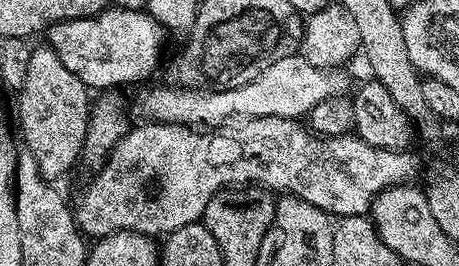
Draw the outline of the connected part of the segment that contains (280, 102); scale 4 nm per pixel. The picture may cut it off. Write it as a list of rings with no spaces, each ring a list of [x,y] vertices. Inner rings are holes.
[[[301,55],[276,59],[272,67],[260,71],[256,79],[243,85],[236,85],[213,91],[197,89],[150,89],[138,101],[138,109],[145,120],[164,125],[183,127],[218,127],[225,117],[230,119],[249,119],[251,117],[293,117],[305,118],[324,99],[345,94],[346,81],[341,72],[329,69],[317,69]],[[210,92],[210,93],[206,93]]]

